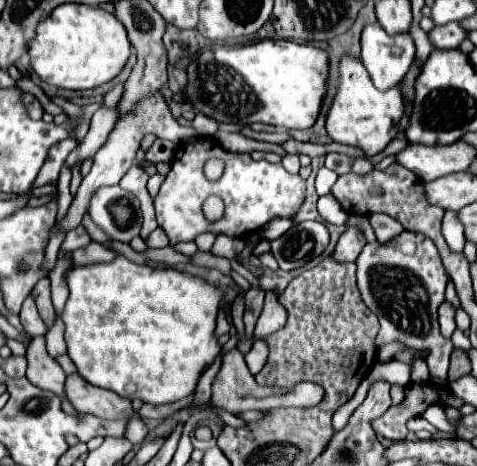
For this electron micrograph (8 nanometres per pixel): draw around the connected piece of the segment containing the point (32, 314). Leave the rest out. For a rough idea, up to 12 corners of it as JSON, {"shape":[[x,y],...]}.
{"shape":[[33,297],[23,301],[19,317],[31,337],[47,335]]}

